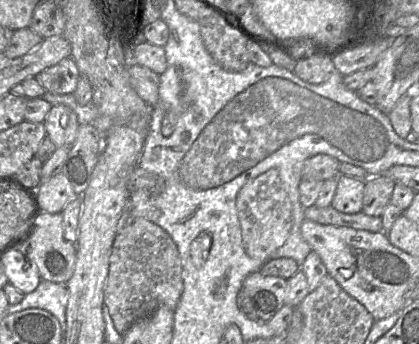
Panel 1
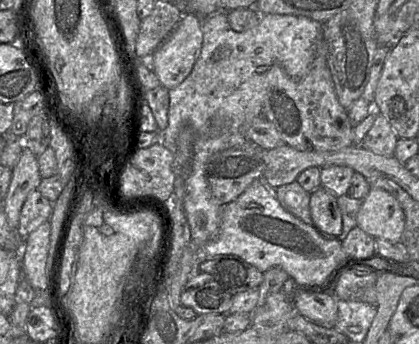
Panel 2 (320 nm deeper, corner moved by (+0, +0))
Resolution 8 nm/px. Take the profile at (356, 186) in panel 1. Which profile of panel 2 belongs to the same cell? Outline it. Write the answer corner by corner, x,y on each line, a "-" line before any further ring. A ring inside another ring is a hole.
321,186
310,194
312,225
325,237
339,238
342,231
342,216
337,197

